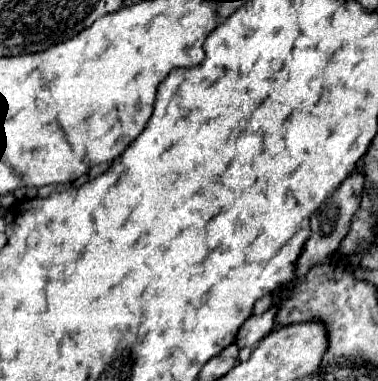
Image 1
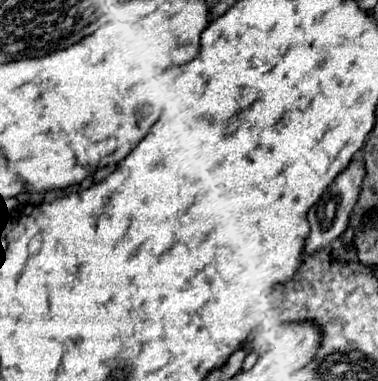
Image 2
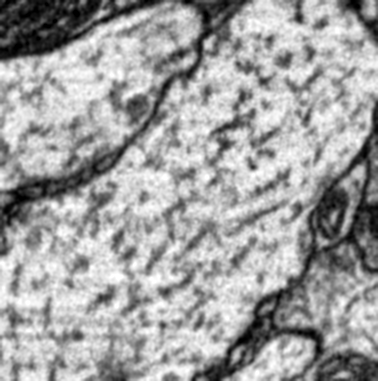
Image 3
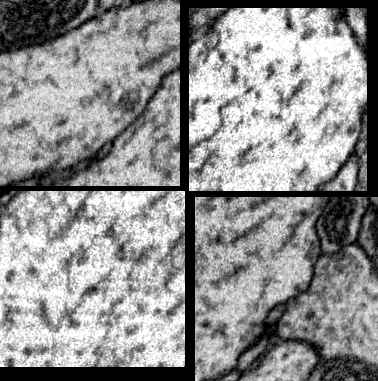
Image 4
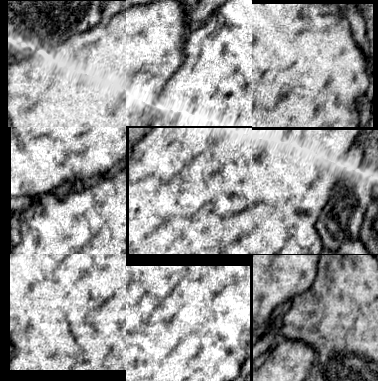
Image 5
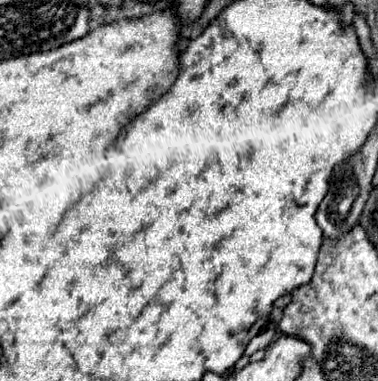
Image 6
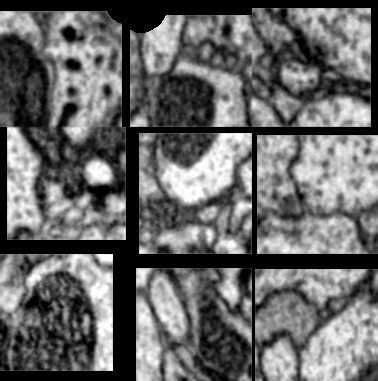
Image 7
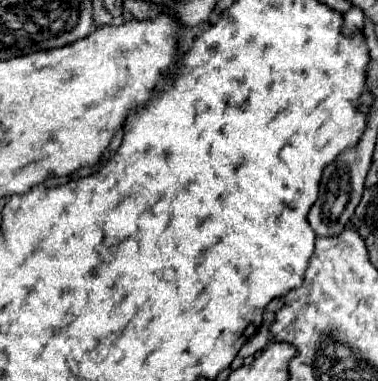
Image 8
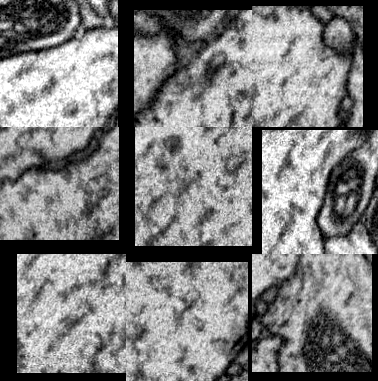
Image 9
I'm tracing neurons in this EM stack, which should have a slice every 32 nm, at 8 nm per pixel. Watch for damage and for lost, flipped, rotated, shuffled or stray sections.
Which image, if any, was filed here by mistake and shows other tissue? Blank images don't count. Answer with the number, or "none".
7

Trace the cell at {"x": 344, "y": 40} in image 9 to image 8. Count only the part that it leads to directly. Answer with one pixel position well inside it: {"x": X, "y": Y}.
{"x": 354, "y": 19}

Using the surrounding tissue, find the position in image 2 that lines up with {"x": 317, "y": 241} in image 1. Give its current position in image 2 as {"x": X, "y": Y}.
{"x": 315, "y": 235}

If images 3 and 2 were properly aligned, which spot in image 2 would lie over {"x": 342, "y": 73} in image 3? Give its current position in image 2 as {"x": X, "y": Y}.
{"x": 340, "y": 67}

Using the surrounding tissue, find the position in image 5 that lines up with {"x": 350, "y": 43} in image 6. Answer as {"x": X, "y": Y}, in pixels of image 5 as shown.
{"x": 343, "y": 40}

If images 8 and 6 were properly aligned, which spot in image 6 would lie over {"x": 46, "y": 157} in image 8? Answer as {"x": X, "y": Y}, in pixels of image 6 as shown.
{"x": 39, "y": 161}

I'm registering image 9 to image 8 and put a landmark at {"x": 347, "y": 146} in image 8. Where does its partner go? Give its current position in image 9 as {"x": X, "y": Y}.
{"x": 357, "y": 149}

